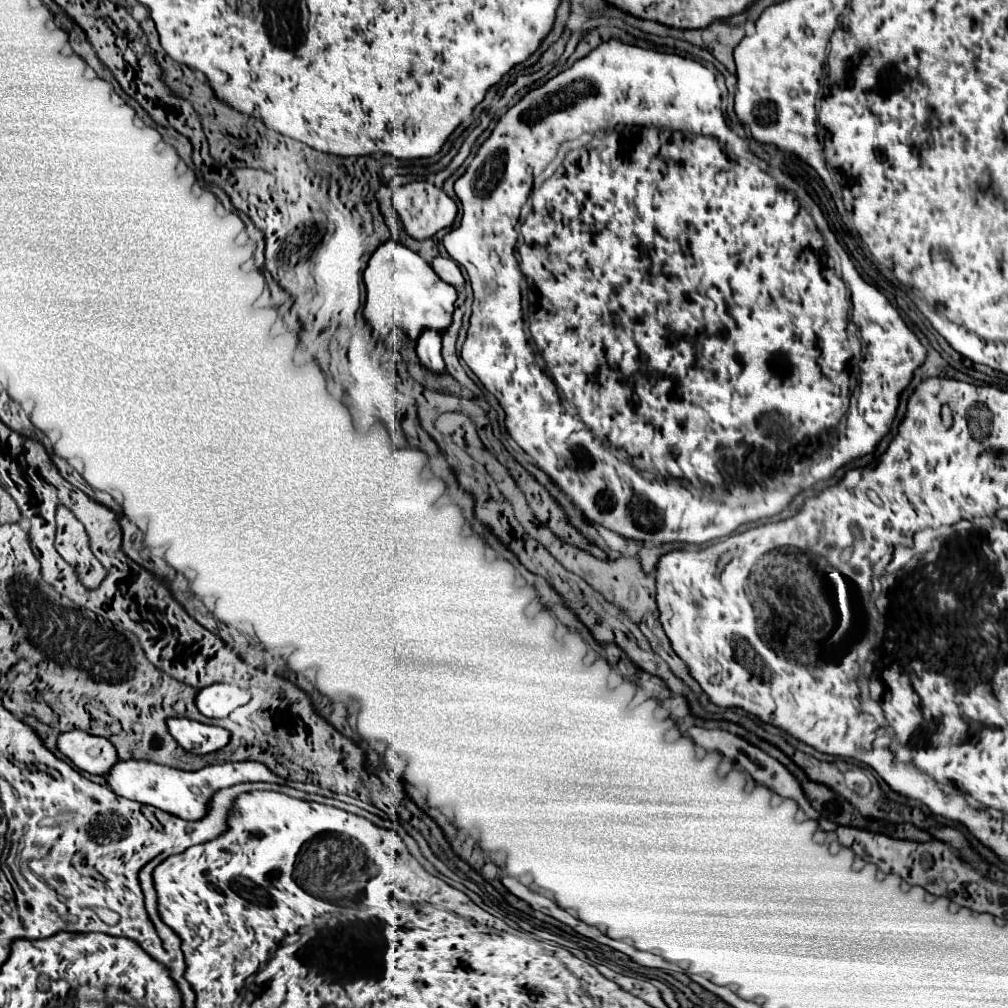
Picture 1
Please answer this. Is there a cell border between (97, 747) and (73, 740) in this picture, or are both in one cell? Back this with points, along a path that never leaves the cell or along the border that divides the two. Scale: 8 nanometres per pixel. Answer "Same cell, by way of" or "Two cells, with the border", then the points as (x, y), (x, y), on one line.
Same cell, by way of (86, 743)

